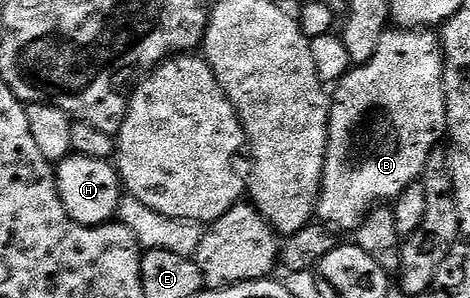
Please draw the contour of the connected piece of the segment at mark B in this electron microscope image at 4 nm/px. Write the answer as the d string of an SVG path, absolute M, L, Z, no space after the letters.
M391 27L380 38L380 46L376 46L376 54L366 64L351 67L349 74L338 81L332 92L330 101L330 121L328 122L328 146L326 147L326 161L324 162L324 174L322 175L322 193L318 196L316 216L321 223L329 224L339 233L357 233L363 218L370 213L371 208L385 205L398 199L400 193L415 183L421 177L424 166L428 162L428 154L439 147L441 136L447 135L446 127L446 87L444 86L444 66L446 59L442 57L442 42L439 33L434 30L421 28Z

